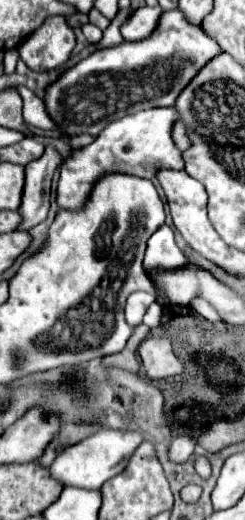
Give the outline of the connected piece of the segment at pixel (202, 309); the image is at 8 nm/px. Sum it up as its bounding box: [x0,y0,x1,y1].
[190,298,222,322]

